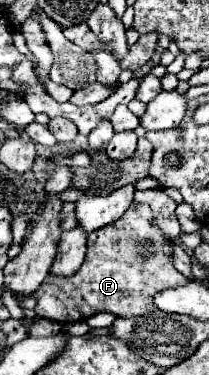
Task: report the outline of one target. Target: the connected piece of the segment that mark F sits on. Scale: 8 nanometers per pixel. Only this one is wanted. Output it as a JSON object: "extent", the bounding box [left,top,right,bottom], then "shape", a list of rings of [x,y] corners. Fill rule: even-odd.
{"extent":[32,203,190,323],"shape":[[[134,203],[118,221],[92,231],[88,235],[88,251],[82,267],[70,277],[48,273],[40,289],[32,295],[36,299],[34,313],[58,323],[86,321],[100,311],[114,313],[116,317],[136,317],[156,311],[156,305],[152,305],[156,293],[186,285],[190,279],[174,269],[166,237],[154,227],[148,209],[150,207],[144,203]]]}

